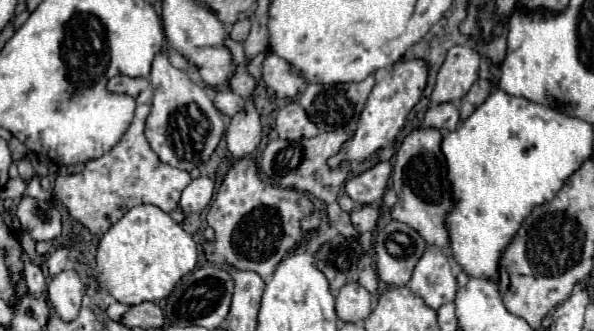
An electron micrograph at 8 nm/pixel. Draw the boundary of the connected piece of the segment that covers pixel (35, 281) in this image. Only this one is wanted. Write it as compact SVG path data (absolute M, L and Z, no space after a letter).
M32 262L26 264L26 286L30 294L42 294L46 288L46 280L44 280L40 266L34 266Z

